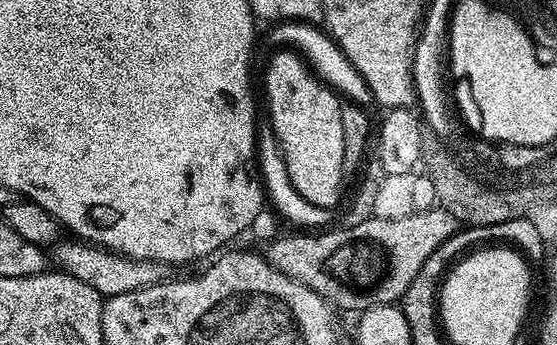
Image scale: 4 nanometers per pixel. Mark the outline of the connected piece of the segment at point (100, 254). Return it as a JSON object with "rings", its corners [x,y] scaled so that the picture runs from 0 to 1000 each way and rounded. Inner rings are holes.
{"rings":[[[106,690],[93,710],[93,754],[110,786],[120,788],[129,806],[144,806],[165,829],[185,864],[196,864],[208,852],[230,852],[237,841],[264,835],[275,823],[289,823],[300,809],[302,777],[296,765],[284,765],[276,754],[239,754],[235,742],[221,742],[217,733],[201,730],[194,719],[163,707],[138,690]]]}

